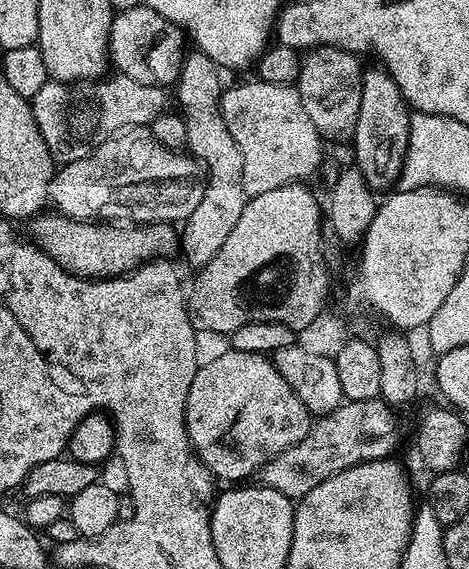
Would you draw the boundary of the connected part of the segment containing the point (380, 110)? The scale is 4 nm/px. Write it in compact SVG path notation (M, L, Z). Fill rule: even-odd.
M382 66L368 67L361 82L361 110L357 110L357 126L353 137L355 144L354 167L365 174L365 182L372 190L390 189L398 181L403 169L411 116L397 82ZM390 184L392 184L390 186Z

